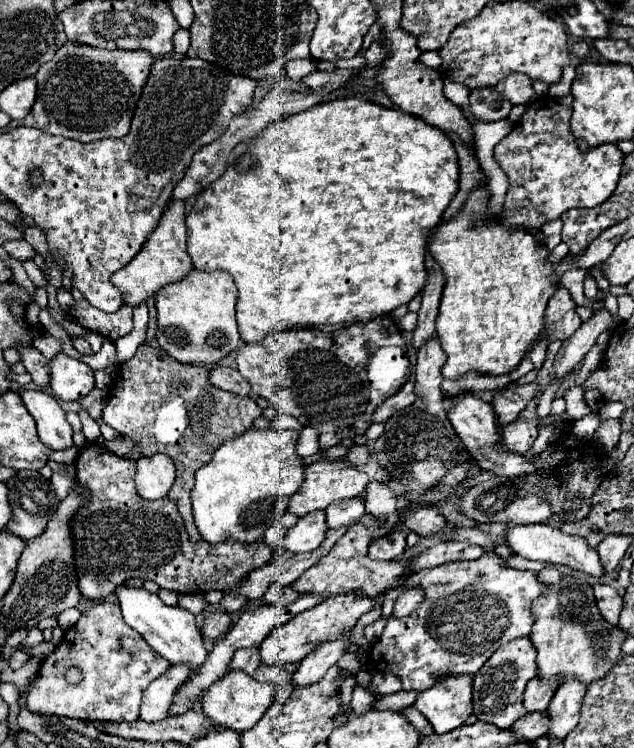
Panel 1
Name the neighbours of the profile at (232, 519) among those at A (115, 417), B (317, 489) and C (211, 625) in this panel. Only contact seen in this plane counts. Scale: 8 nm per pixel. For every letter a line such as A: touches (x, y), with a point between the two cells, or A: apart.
A: touches (195, 474)
B: touches (297, 488)
C: apart

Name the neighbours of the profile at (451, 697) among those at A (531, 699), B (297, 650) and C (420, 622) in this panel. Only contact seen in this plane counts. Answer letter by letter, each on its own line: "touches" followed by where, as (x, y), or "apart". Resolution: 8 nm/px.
A: apart
B: apart
C: touches (446, 674)

